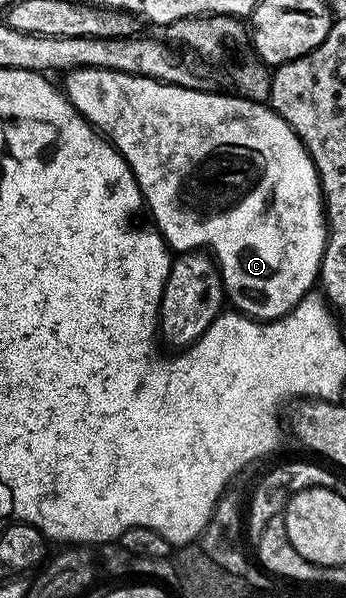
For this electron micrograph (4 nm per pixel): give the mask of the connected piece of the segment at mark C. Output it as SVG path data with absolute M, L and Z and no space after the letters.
M79 67L76 71L67 72L63 79L62 90L74 105L74 109L78 109L82 118L105 136L108 142L118 149L126 165L130 165L140 191L144 195L147 214L149 216L152 214L156 218L154 226L165 243L176 253L201 249L211 252L220 269L220 279L224 282L227 302L241 315L265 321L280 319L287 311L294 309L294 305L298 305L301 297L309 294L317 286L324 246L328 244L328 225L324 192L320 190L320 174L317 173L310 153L302 145L294 129L277 111L272 110L268 103L256 103L252 99L245 99L235 93L215 95L212 91L195 91L197 88L192 85L163 83L160 79L93 67Z

